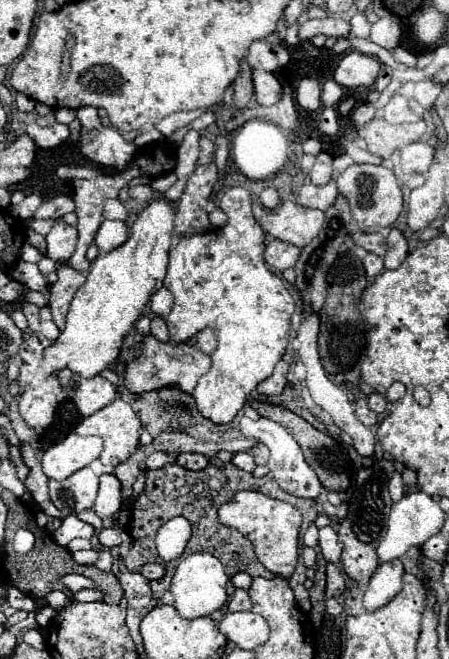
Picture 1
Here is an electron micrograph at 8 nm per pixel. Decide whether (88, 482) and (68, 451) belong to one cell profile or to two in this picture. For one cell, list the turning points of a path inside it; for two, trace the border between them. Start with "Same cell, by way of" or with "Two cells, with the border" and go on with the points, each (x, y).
Two cells, with the border (49, 479), (62, 481), (68, 478), (68, 476), (74, 474), (74, 472), (77, 472), (78, 470), (85, 468), (86, 466), (92, 465)

